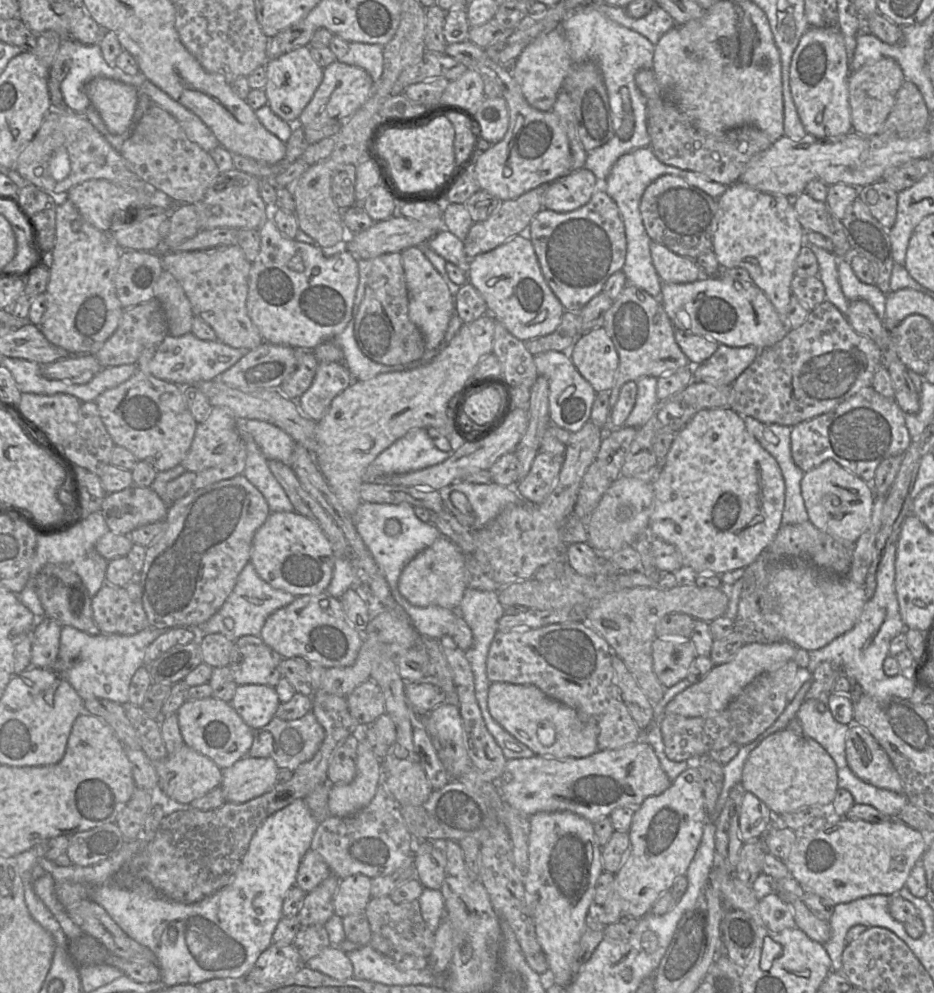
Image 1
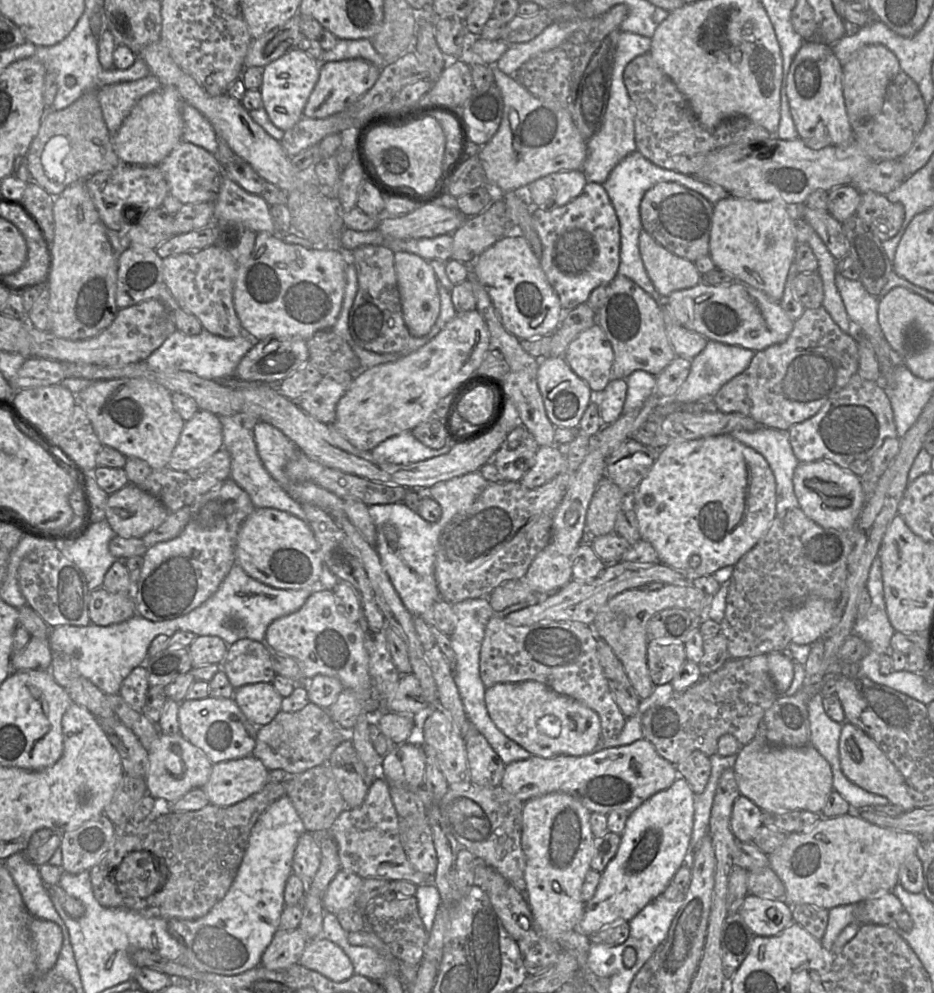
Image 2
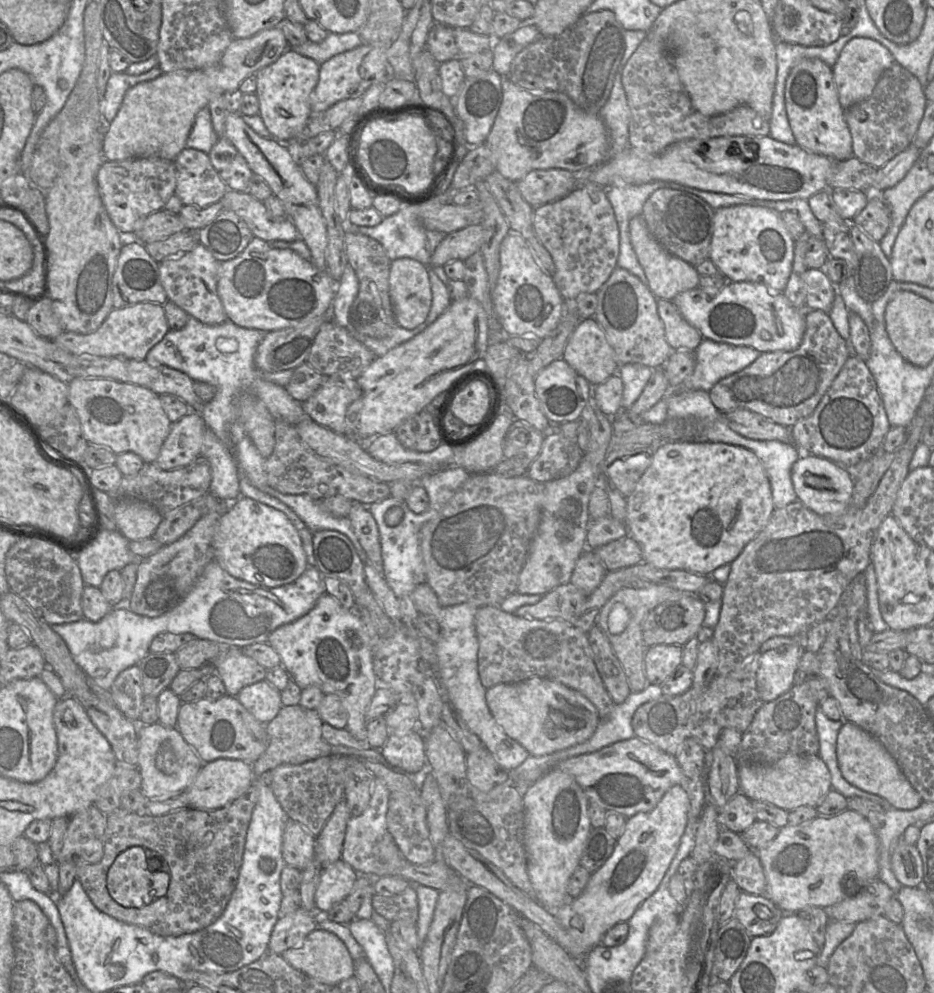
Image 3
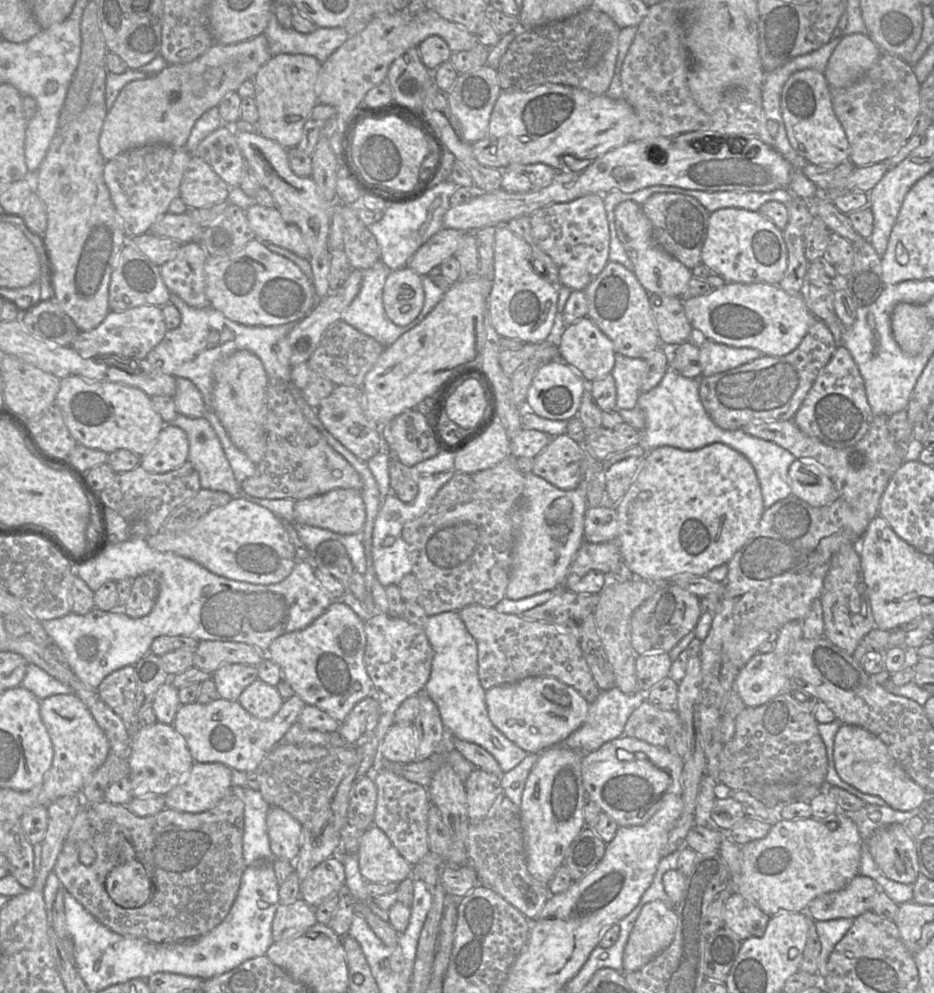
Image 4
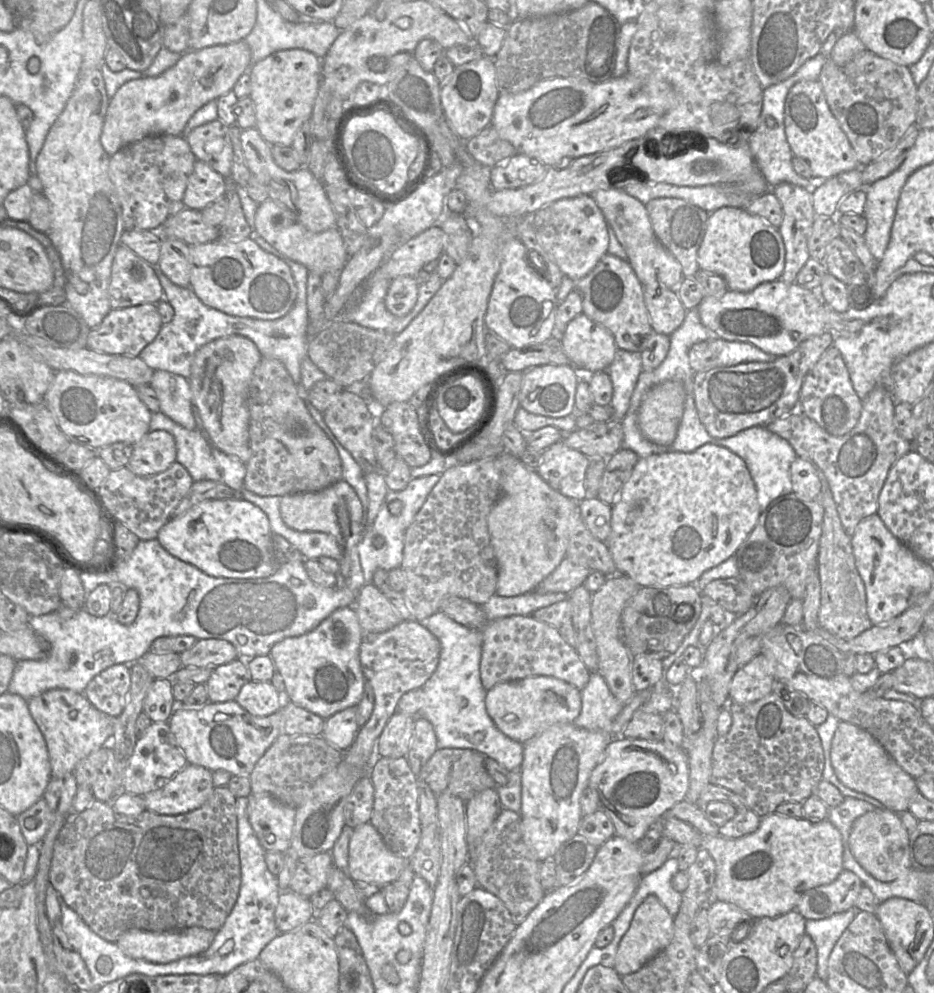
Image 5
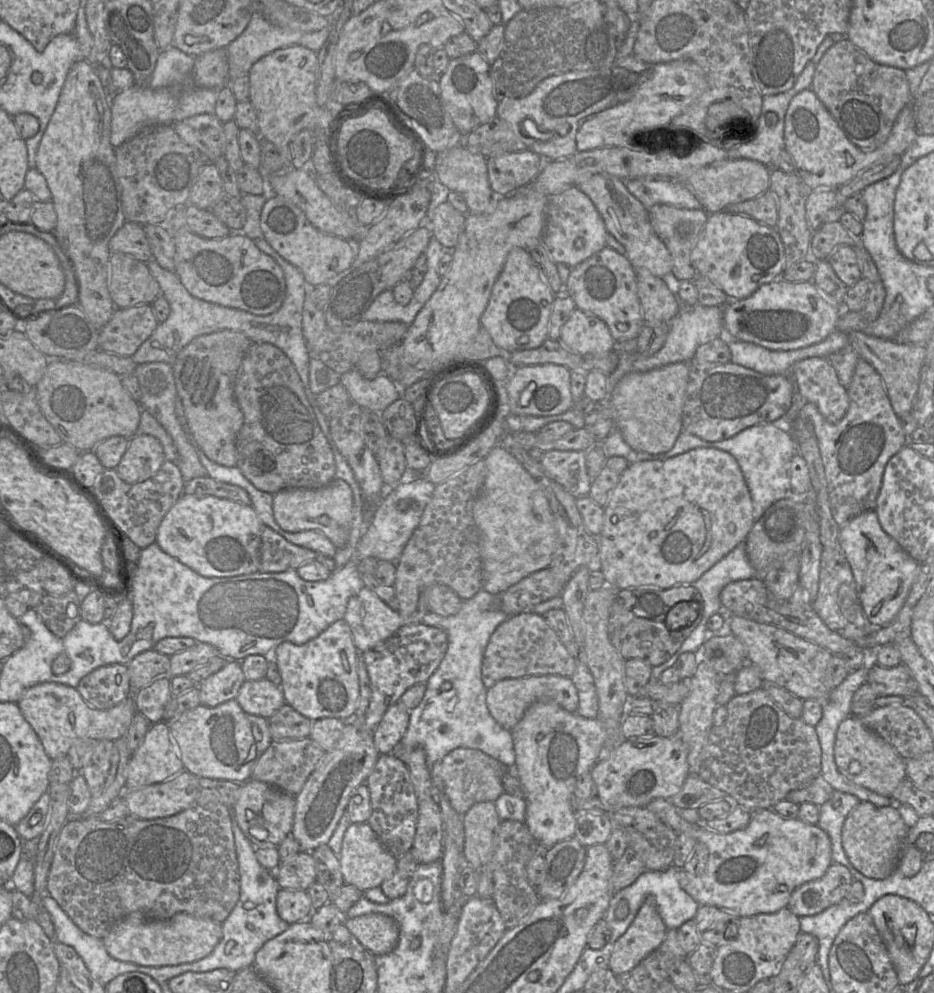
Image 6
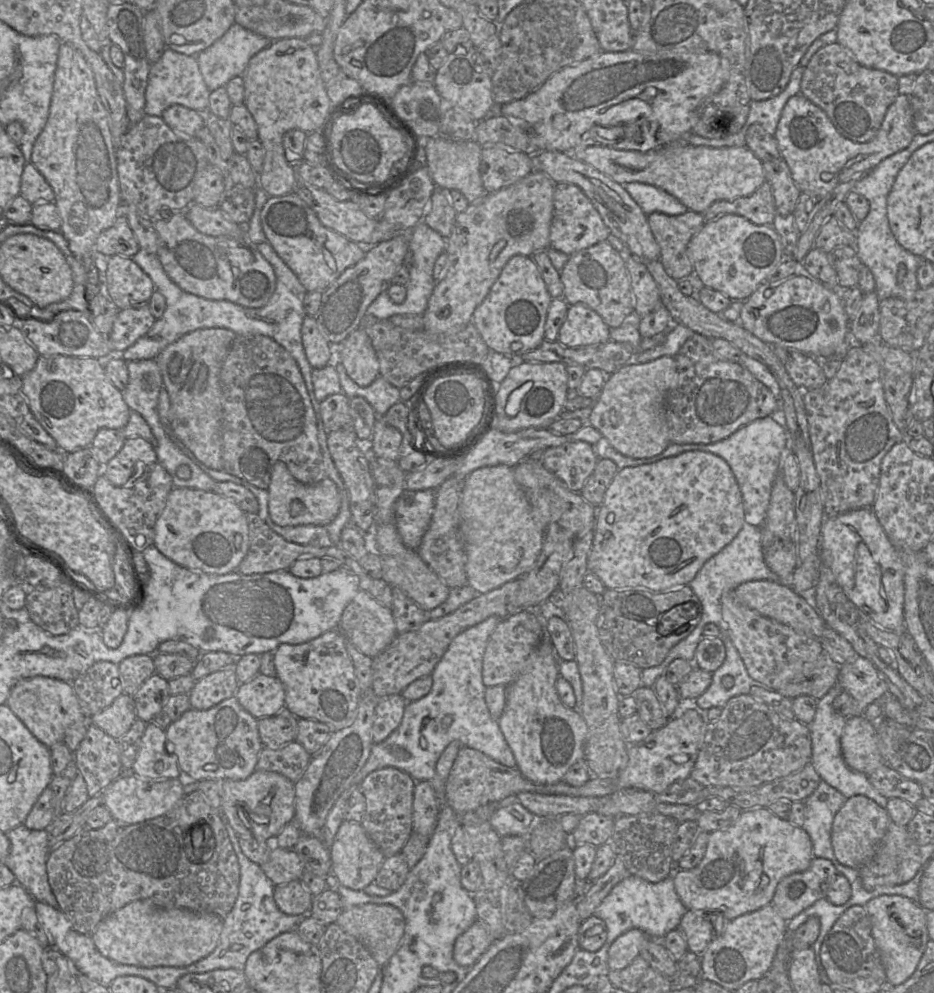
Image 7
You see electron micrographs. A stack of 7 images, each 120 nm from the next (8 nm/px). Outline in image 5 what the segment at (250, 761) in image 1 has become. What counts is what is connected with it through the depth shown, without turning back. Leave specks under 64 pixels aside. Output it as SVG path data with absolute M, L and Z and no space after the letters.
M190 765L162 787L143 795L146 810L161 815L179 815L201 807L214 789L213 772Z

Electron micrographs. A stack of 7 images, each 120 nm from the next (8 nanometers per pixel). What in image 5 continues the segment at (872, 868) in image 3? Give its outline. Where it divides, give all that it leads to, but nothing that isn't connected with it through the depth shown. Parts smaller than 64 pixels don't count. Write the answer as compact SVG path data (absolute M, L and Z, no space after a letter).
M772 813L761 817L759 828L755 832L740 838L701 835L701 848L710 853L716 865L712 900L734 904L752 918L776 918L795 910L805 891L832 883L844 869L842 837L828 819L815 823L805 818L790 818Z

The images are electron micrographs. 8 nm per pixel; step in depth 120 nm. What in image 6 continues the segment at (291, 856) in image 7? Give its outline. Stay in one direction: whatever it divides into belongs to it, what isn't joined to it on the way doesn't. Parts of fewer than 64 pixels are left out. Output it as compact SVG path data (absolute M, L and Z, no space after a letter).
M300 850L281 862L273 873L280 889L306 891L316 881L315 860L311 852Z

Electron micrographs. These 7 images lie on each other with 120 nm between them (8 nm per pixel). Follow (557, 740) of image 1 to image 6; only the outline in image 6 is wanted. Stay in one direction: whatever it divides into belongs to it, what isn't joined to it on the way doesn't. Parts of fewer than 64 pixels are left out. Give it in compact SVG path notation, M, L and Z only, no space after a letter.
M556 674L503 679L486 691L486 704L491 716L499 725L510 731L522 719L526 710L539 700L554 701L569 712L576 712L579 703L572 679Z

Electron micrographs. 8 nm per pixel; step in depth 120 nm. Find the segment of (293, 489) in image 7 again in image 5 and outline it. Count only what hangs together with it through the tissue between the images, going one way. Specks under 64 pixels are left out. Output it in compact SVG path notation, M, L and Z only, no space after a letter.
M340 480L319 492L293 493L281 497L280 514L290 528L302 532L323 532L334 536L343 557L339 561L340 574L350 576L353 548L357 548L363 535L363 509L355 490Z

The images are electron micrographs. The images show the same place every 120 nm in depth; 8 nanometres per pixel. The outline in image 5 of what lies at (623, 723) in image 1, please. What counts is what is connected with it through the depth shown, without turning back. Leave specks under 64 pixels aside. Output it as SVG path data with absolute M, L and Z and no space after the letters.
M455 596L445 598L441 602L440 611L463 626L481 631L483 639L480 659L480 679L484 689L487 691L500 682L520 680L540 675L561 679L579 690L582 690L589 681L590 671L581 660L576 649L563 639L555 627L534 619L532 615L512 615L488 621L481 606Z

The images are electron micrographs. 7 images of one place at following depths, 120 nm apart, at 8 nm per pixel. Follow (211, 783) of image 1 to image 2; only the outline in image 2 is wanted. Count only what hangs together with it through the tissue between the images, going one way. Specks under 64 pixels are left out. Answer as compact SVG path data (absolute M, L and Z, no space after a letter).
M180 733L159 734L151 743L148 754L148 770L145 776L147 794L172 803L192 789L203 787L209 779L213 764L200 748L188 742Z

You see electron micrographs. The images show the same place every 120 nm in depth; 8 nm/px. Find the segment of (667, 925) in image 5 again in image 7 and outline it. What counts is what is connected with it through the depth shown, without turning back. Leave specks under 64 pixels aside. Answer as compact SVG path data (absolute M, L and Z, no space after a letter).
M633 928L619 937L611 944L608 950L609 970L622 970L640 956L644 943L650 937L640 929Z

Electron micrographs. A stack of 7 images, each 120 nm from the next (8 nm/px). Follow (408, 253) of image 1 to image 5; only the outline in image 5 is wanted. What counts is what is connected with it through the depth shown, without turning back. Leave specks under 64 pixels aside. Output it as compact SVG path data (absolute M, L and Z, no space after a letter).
M399 276L391 280L386 297L386 309L397 317L406 316L418 298L419 285L414 277Z

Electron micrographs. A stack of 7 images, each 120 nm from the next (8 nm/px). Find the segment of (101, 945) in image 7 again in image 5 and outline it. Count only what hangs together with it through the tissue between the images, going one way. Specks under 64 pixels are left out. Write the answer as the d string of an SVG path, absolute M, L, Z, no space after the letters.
M201 927L168 932L130 929L118 938L116 944L130 958L165 964L205 952L215 935L216 931Z

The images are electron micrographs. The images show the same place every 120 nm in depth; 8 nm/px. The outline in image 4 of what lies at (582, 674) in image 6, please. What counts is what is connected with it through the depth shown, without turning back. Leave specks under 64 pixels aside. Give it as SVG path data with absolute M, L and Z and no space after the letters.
M619 688L601 691L597 699L589 704L588 714L579 729L560 742L561 747L567 747L588 754L600 748L606 742L623 736L625 724L634 710L647 700L646 691L637 691L634 694L625 694Z

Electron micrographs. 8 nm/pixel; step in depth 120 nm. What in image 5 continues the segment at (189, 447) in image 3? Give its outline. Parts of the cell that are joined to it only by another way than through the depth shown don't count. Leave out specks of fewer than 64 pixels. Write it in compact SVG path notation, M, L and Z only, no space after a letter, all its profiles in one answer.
M165 430L149 431L133 445L127 468L141 477L149 477L167 470L176 462L174 437Z

